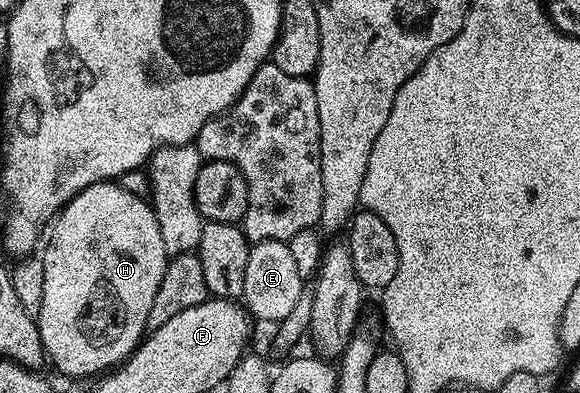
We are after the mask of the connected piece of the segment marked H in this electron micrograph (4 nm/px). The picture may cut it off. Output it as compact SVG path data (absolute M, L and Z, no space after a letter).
M117 182L94 184L78 192L63 207L50 232L51 241L47 244L47 253L42 253L41 256L45 266L45 298L43 299L41 310L37 314L43 350L49 364L52 364L57 371L64 372L67 376L96 375L95 377L98 377L100 374L106 373L108 370L122 364L139 347L147 332L149 310L153 310L153 298L157 298L157 286L161 286L161 278L165 274L165 266L169 259L165 250L165 242L161 242L161 230L155 217L155 209L151 207L144 197L129 194L129 190L121 190L121 186Z

